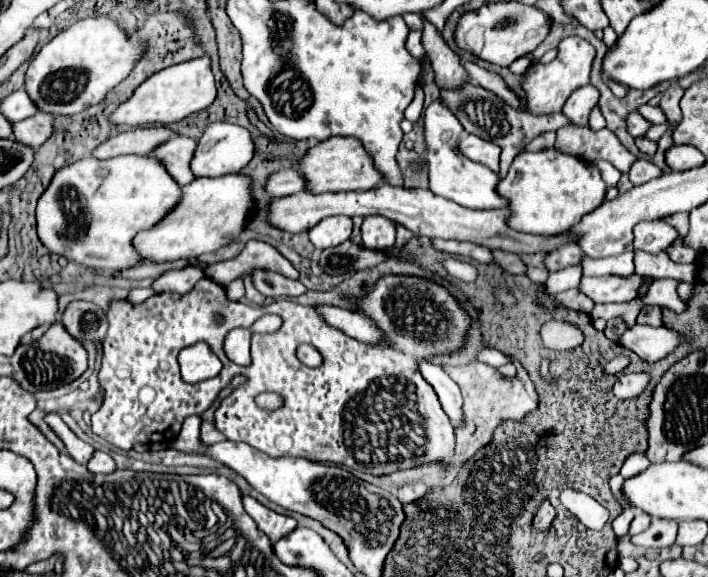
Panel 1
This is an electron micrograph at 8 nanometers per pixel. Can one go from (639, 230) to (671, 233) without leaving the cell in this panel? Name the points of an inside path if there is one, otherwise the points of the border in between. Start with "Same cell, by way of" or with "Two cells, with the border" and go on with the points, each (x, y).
Same cell, by way of (655, 231)

